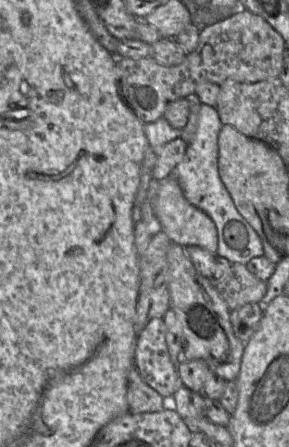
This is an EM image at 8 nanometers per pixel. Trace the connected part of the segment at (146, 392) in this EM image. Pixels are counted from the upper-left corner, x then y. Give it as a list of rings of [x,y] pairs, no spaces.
[[[135,365],[128,374],[127,401],[129,412],[134,414],[159,412],[164,409],[163,397],[146,384]]]

